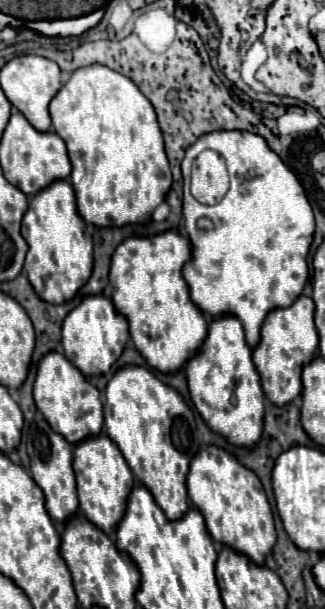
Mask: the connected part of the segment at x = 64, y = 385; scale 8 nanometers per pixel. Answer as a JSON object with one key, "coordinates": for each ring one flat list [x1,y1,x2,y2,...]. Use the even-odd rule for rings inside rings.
{"coordinates":[[56,351,44,355,38,365,34,381,34,401,38,411,50,423,50,427,58,435,62,435,70,445,76,445,82,439,88,439,90,435,102,433,104,417,102,417,102,401,98,389,64,355]]}

